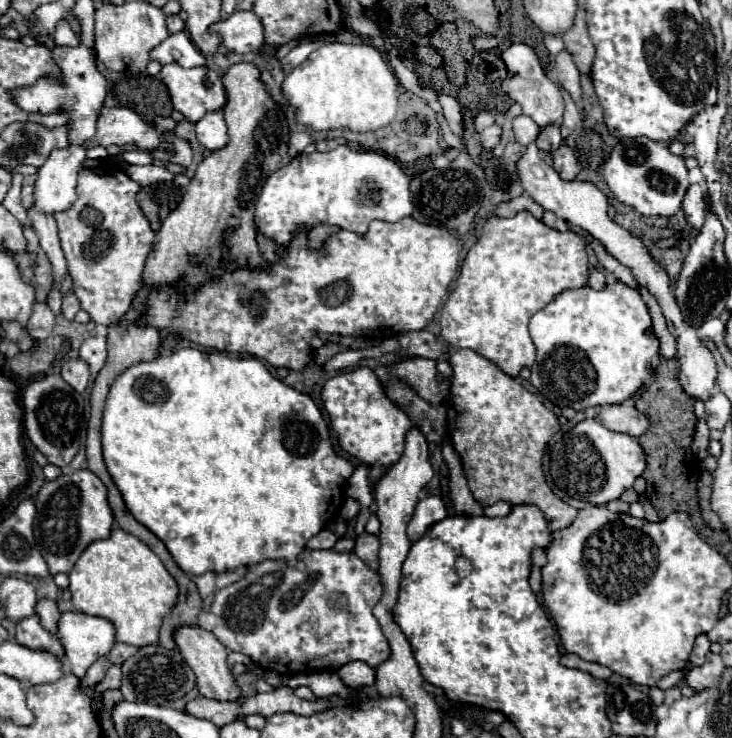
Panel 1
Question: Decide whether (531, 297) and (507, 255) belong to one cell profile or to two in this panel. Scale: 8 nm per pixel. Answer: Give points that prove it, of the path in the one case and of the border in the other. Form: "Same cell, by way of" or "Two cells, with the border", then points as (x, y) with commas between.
Same cell, by way of (529, 278)

